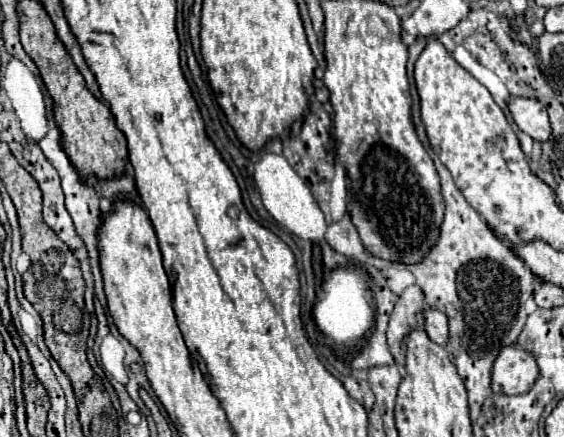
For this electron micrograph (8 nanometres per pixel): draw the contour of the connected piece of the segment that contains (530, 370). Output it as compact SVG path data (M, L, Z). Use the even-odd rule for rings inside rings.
M516 345L500 349L492 365L492 391L518 395L526 393L538 377L538 365L534 357Z

